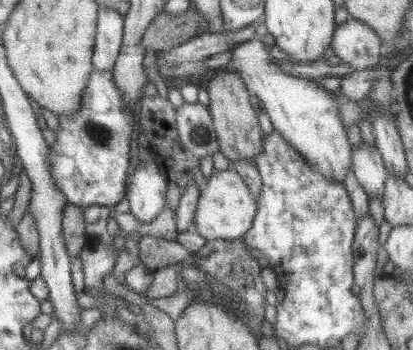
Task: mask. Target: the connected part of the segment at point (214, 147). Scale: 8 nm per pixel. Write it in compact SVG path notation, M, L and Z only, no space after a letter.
M200 102L183 103L175 110L175 125L179 143L196 158L212 156L219 151L210 113Z

